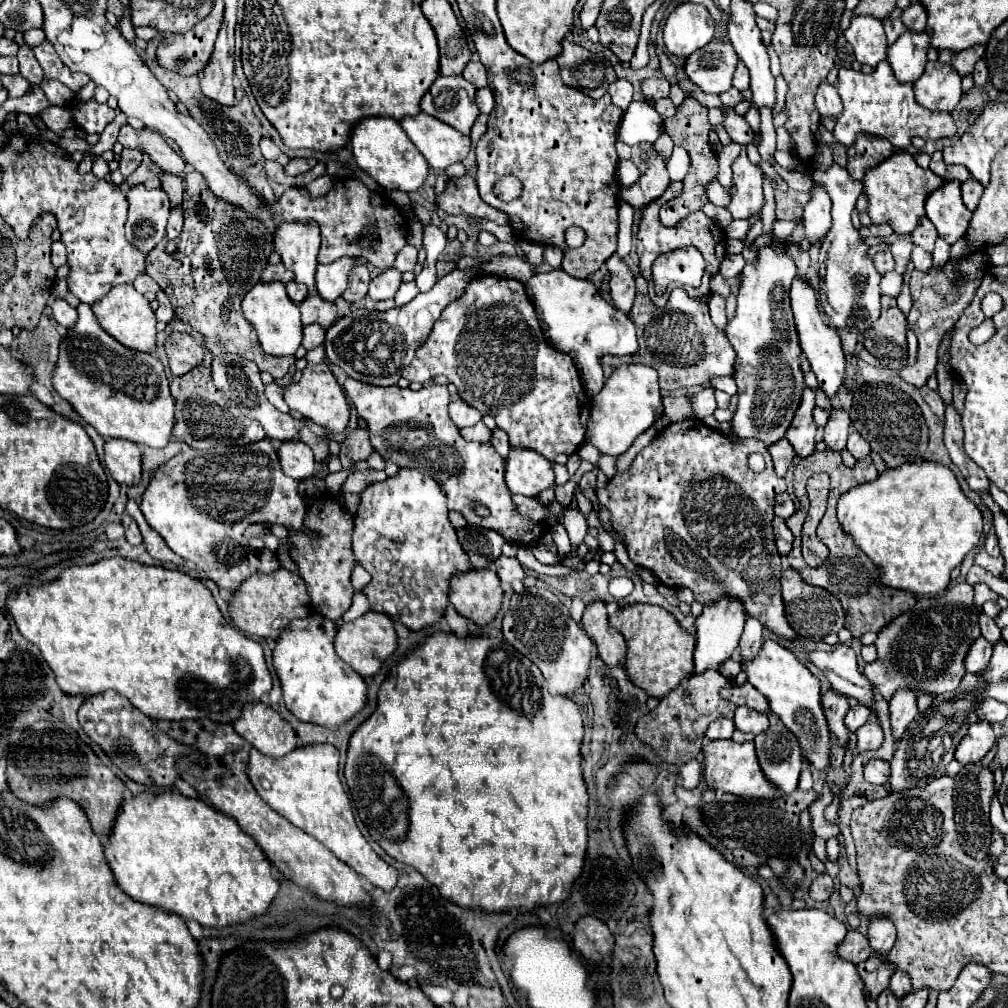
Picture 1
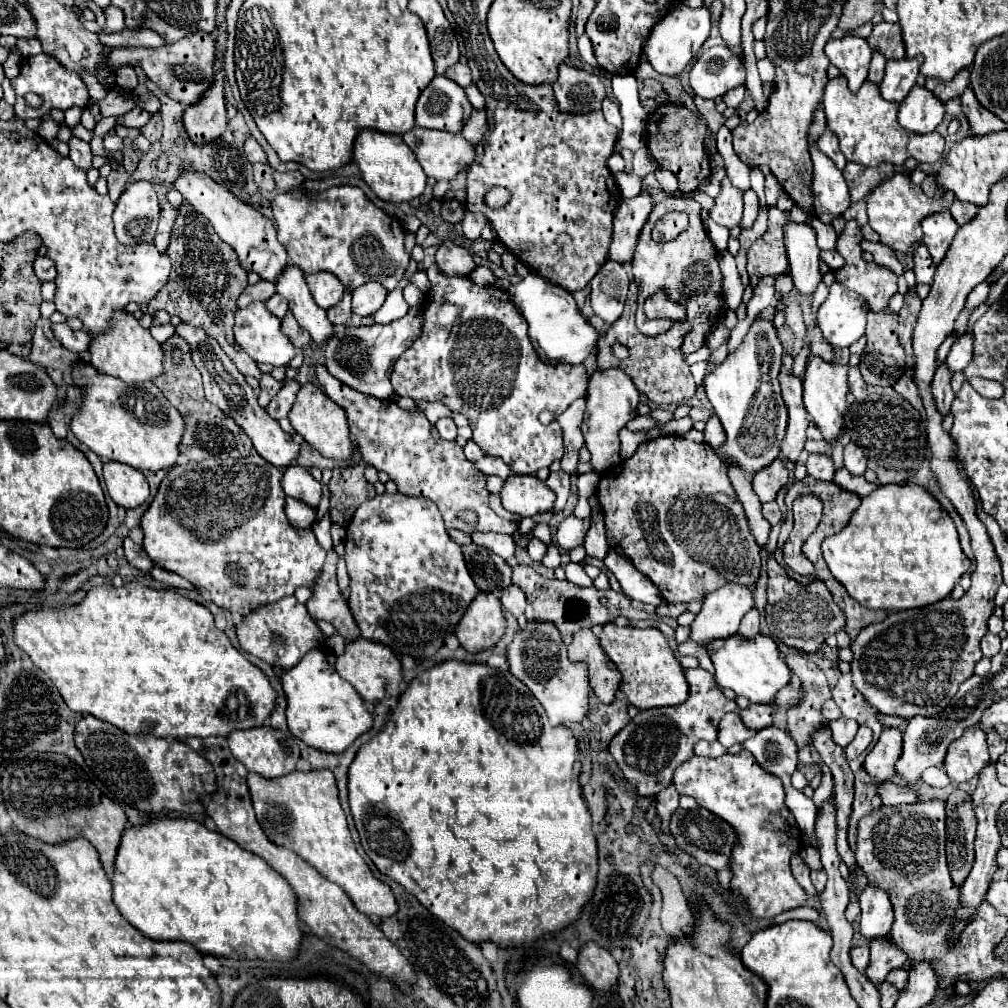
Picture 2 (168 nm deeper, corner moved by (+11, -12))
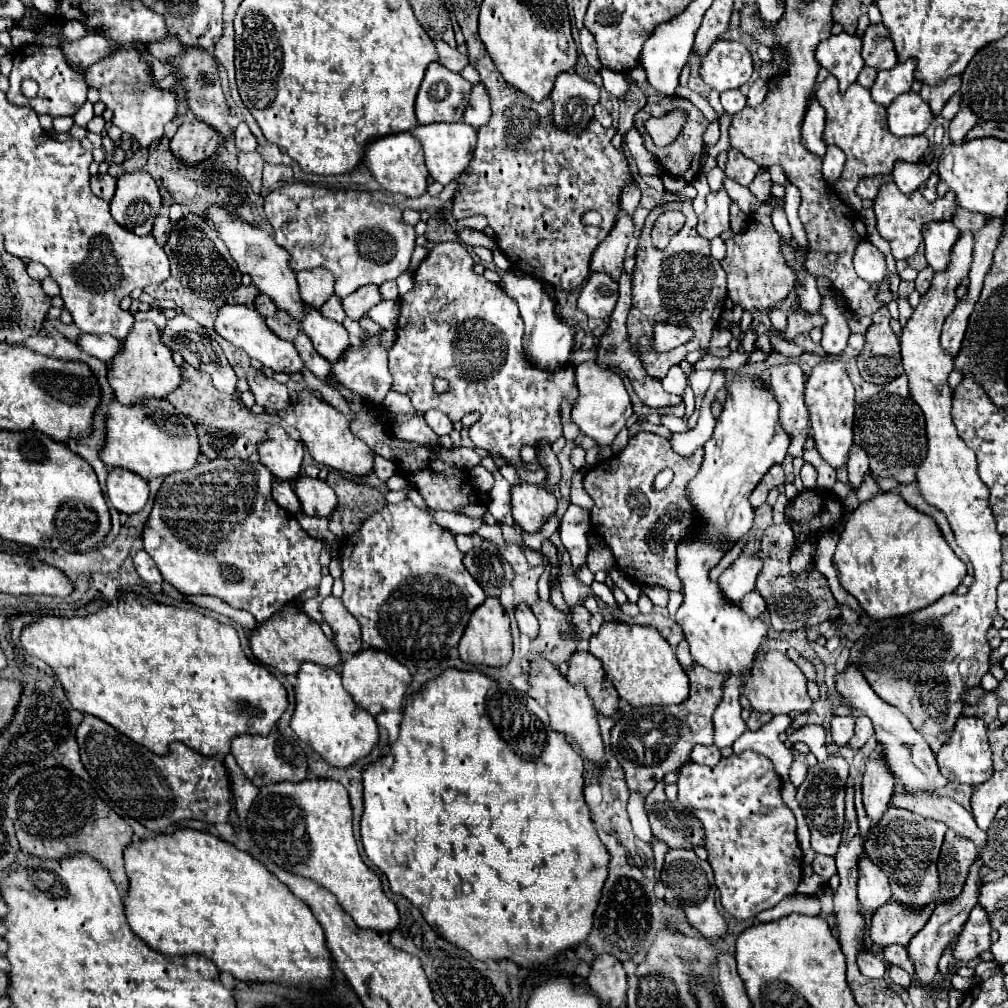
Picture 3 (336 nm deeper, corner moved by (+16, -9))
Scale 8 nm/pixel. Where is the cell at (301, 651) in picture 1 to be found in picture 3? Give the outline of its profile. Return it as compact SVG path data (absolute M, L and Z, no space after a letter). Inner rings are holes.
M304 662L296 678L296 710L290 722L296 736L336 768L348 768L360 758L366 758L380 740L378 724L372 714L356 706L344 690L340 674L314 662Z

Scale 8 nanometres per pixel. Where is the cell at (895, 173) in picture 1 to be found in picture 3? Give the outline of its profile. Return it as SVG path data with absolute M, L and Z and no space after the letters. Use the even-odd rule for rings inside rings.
M894 182L884 184L874 200L874 214L878 220L878 232L890 242L892 256L896 260L906 260L912 254L916 254L920 242L922 242L922 226L932 220L952 220L956 214L956 196L948 192L944 198L938 198L934 202L928 202L920 192L914 192L910 196L902 194Z

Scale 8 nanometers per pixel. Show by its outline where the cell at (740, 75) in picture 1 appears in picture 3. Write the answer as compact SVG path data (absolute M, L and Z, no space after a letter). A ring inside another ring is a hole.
M726 90L720 94L720 100L722 100L726 114L730 114L730 116L734 116L736 112L740 112L746 106L746 96L740 90Z

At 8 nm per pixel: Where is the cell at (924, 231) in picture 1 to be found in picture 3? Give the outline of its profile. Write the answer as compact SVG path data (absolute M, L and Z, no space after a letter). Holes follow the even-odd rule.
M930 266L918 272L918 278L916 278L916 292L918 292L920 296L924 296L924 294L928 292L930 282L932 282L932 276L934 276L934 272L930 270Z

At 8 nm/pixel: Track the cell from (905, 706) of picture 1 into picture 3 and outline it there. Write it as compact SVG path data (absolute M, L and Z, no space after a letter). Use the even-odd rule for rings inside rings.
M870 758L866 764L866 774L862 778L862 800L864 810L872 824L880 822L884 812L890 808L890 798L894 792L896 778L888 772L880 758Z

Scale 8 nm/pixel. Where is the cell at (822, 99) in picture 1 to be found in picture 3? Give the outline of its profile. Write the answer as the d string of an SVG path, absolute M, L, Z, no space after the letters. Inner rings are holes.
M828 146L826 156L824 156L824 164L822 164L822 174L826 178L828 184L836 184L840 174L844 168L844 152L836 146Z

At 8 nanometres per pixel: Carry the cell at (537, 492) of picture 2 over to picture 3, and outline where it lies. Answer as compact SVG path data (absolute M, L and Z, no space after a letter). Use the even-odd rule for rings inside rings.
M518 484L512 488L512 516L524 532L540 532L544 522L556 512L556 496L534 484Z

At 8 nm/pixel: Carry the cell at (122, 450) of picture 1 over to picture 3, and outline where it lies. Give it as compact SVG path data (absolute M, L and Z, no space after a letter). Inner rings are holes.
M112 470L108 474L106 492L112 506L124 514L136 514L146 506L148 500L148 482L138 474L128 474L128 470Z

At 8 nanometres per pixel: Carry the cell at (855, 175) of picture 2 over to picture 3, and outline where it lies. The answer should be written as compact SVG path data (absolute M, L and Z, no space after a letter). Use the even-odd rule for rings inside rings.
M888 174L888 176L862 178L862 180L860 180L860 184L858 184L858 188L856 188L856 194L858 194L862 200L866 200L866 198L874 200L874 198L876 198L876 194L878 194L878 190L880 190L880 186L882 186L882 184L886 184L886 182L892 182L892 176L890 176L890 174Z

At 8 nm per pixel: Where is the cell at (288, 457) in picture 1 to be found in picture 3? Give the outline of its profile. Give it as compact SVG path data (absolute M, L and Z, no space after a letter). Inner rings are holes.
M300 476L296 480L296 494L300 498L302 510L308 516L328 518L338 504L336 492L326 482L314 480L314 478L308 478L308 476Z

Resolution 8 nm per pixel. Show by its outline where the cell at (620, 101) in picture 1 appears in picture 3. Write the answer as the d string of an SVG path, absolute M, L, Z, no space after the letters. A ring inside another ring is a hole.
M596 104L596 106L594 106L594 118L596 118L604 128L610 128L610 126L612 126L612 116L610 116L610 112L608 112L602 104Z

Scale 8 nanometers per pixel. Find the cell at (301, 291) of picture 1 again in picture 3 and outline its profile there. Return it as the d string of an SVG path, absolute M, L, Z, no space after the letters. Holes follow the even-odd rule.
M258 294L256 296L256 302L254 302L254 308L262 314L262 316L272 316L272 314L276 314L276 304L266 296L266 294Z

